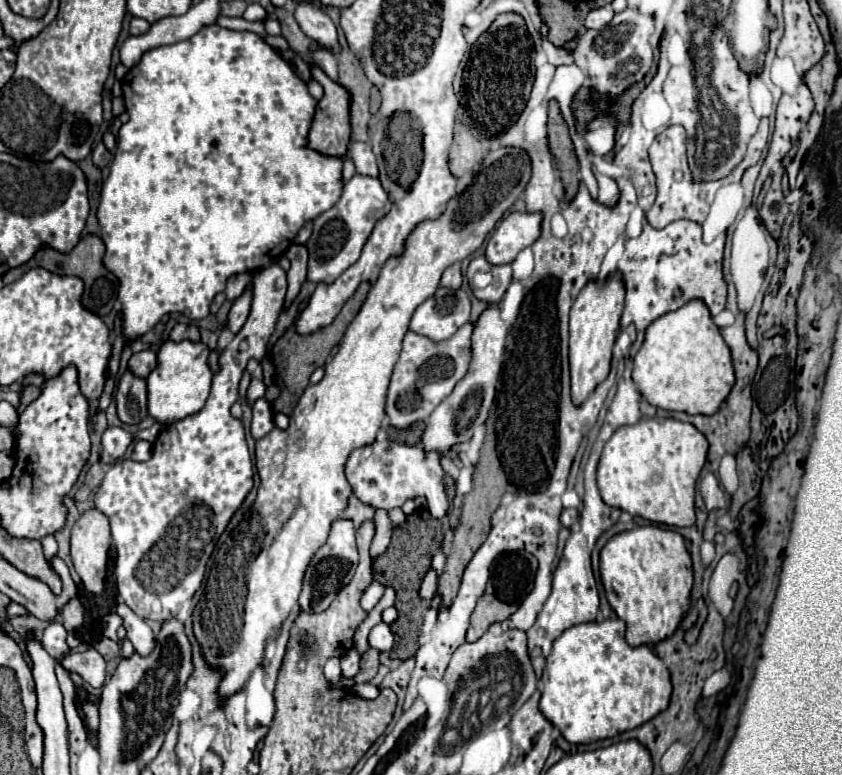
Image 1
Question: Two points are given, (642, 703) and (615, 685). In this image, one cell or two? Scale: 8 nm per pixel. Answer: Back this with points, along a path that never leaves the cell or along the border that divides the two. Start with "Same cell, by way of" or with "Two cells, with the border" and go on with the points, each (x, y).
Same cell, by way of (631, 693)

